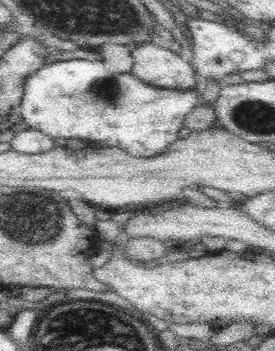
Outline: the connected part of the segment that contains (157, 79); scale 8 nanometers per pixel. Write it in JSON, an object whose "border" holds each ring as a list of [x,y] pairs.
{"border":[[[154,42],[138,43],[130,49],[133,60],[131,73],[142,81],[155,87],[167,87],[168,89],[195,89],[198,85],[197,73],[193,71],[191,64],[182,59],[177,52],[169,48],[161,47]]]}

